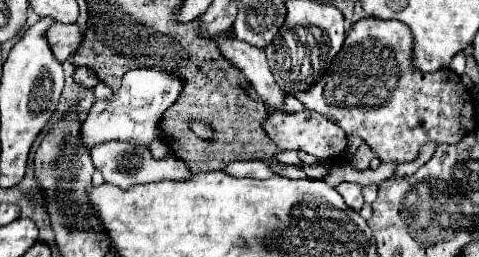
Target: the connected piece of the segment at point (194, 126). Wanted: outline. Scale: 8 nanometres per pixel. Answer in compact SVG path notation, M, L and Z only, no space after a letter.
M190 120L190 130L202 140L214 140L214 130L210 130L210 124L202 120Z

